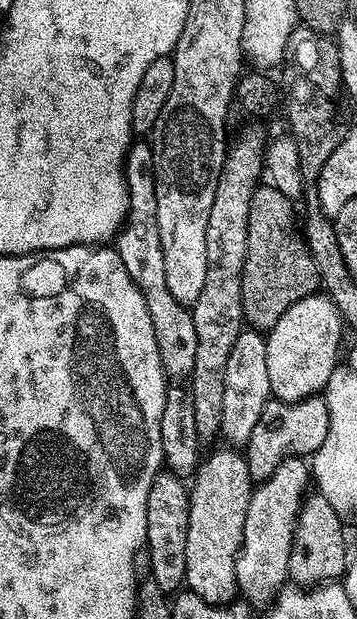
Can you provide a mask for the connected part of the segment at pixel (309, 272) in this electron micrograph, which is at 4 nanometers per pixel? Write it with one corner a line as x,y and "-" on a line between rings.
257,185
254,197
250,197
246,261
242,269
242,309
244,323
261,333
278,325
278,317
282,317
290,305
302,301
302,297
317,294
322,287
314,257
298,230
297,208
295,211
292,207
293,200
271,185

